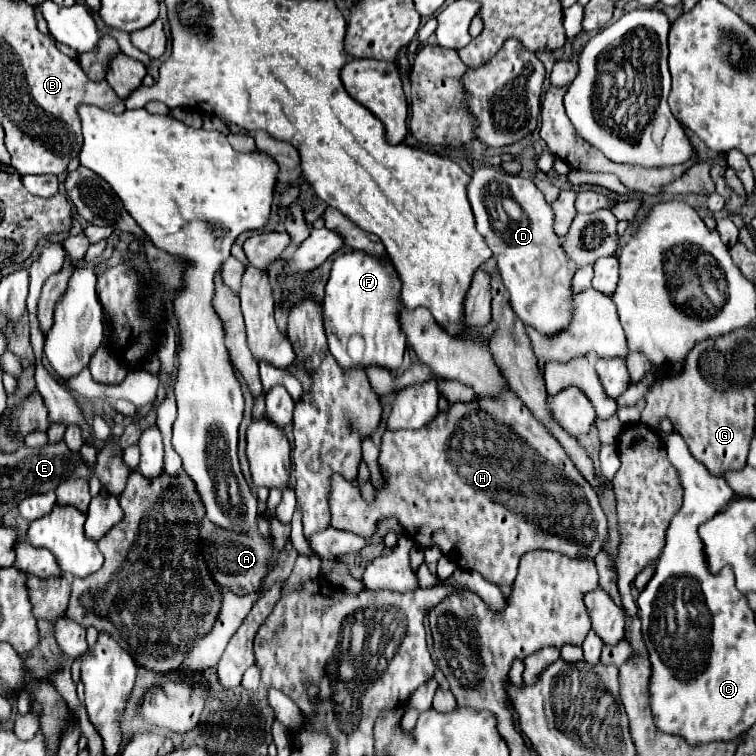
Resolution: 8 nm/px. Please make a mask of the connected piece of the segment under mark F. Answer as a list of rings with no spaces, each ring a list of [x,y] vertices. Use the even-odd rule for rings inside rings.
[[[353,250],[353,252],[347,252],[347,254],[337,256],[333,261],[331,276],[329,276],[329,282],[327,282],[327,286],[325,286],[323,318],[325,318],[325,332],[327,332],[327,340],[329,340],[329,350],[331,350],[331,354],[335,356],[335,360],[341,364],[341,368],[353,368],[353,366],[367,368],[367,366],[375,364],[375,366],[381,366],[381,368],[387,368],[387,370],[397,370],[397,368],[403,364],[403,354],[405,354],[405,346],[407,346],[407,342],[405,342],[405,334],[403,334],[403,330],[401,330],[401,326],[399,326],[399,320],[397,320],[397,310],[399,310],[399,308],[397,308],[397,298],[399,298],[399,290],[401,290],[401,282],[399,282],[399,278],[397,278],[395,270],[393,270],[391,266],[381,264],[379,260],[373,260],[373,256],[369,256],[369,254],[365,254],[365,252],[357,252],[357,250]],[[357,337],[363,339],[364,350],[362,354],[355,354],[361,356],[351,357],[349,356],[349,352],[347,352],[347,342],[349,342],[350,339],[356,339]]]

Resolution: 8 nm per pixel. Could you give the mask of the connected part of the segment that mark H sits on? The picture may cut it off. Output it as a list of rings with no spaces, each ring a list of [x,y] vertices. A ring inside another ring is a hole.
[[[505,388],[505,396],[501,396],[501,400],[473,400],[473,402],[455,402],[449,406],[447,412],[439,412],[437,418],[433,420],[433,424],[427,424],[425,428],[419,430],[387,430],[383,434],[383,446],[381,446],[381,454],[379,454],[379,464],[383,468],[387,486],[377,492],[377,498],[373,504],[367,504],[359,490],[343,480],[341,476],[333,476],[331,482],[331,526],[333,528],[341,528],[347,532],[355,532],[361,536],[371,536],[375,532],[375,524],[379,518],[387,518],[387,516],[397,516],[399,522],[403,524],[405,532],[409,538],[415,538],[415,542],[419,546],[427,544],[435,544],[441,548],[441,552],[451,558],[461,570],[477,570],[481,572],[491,584],[497,586],[511,586],[515,582],[517,576],[517,566],[519,566],[519,558],[525,552],[531,550],[557,550],[561,554],[567,554],[571,558],[595,558],[595,554],[601,550],[601,546],[607,540],[607,518],[599,506],[599,498],[595,494],[595,490],[591,488],[591,484],[581,476],[581,472],[577,470],[577,466],[573,464],[573,460],[569,460],[569,454],[565,452],[565,448],[561,448],[561,444],[553,438],[553,434],[549,430],[543,428],[543,424],[529,412],[529,408],[525,408],[525,404],[521,404],[521,400],[517,400],[517,394],[509,388]]]

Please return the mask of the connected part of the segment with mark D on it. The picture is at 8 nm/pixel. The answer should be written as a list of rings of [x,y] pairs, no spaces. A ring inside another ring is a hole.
[[[491,168],[475,170],[467,192],[477,230],[493,252],[515,314],[543,334],[553,334],[565,328],[573,310],[569,290],[573,268],[559,246],[559,236],[553,232],[553,210],[545,202],[543,192],[527,178],[499,174]],[[515,206],[521,206],[523,212],[517,212]]]

